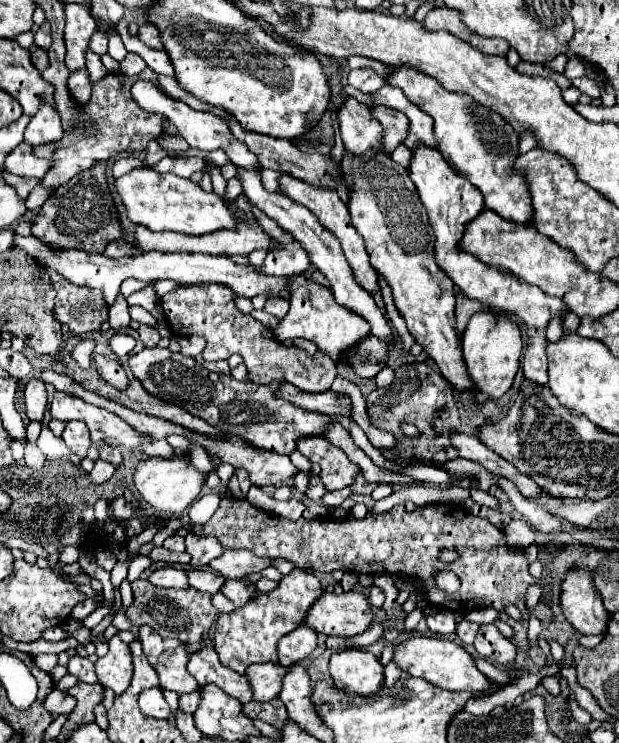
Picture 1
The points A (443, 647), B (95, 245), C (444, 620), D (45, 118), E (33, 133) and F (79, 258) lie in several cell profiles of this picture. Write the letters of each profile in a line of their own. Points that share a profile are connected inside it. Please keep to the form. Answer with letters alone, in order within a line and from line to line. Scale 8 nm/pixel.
A
B
C
D E
F

